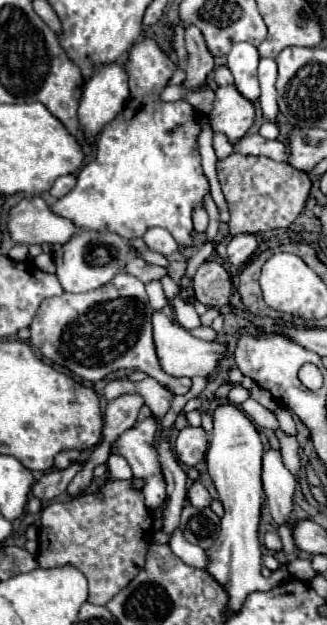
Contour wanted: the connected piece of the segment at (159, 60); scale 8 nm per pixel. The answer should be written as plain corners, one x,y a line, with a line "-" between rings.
151,38
137,42
129,50
125,70
129,74
131,88
131,98
125,110
113,122
105,124
99,134
95,158
79,172
77,186
71,190
71,194
55,200
51,204
51,210
57,216
71,220
77,228
115,230
127,240
143,236
153,226
161,226
171,232
177,244
191,246
191,206
195,206
195,202
203,202
203,196
209,192
209,182
201,170
201,156
197,152
199,116
187,102
159,100
161,90
175,72
175,64

